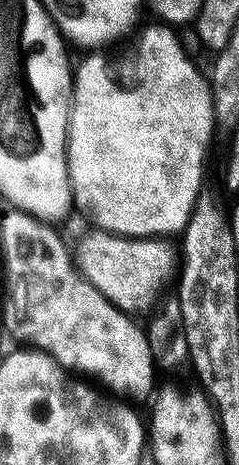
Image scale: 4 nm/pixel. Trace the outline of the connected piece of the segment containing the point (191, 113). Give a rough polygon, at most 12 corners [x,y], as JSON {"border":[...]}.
{"border":[[172,27],[129,84],[76,65],[76,211],[130,238],[184,233],[215,135]]}

